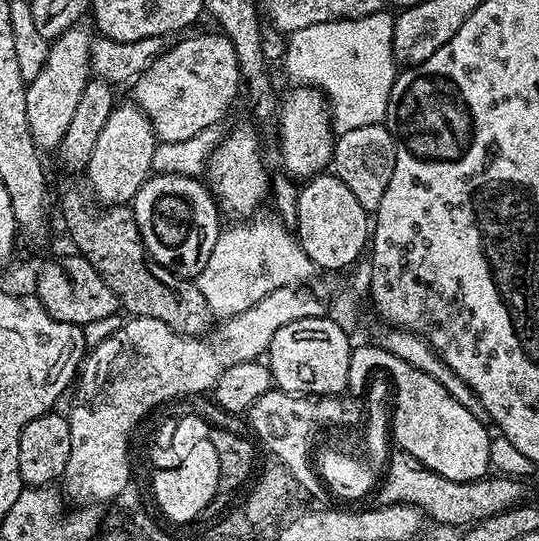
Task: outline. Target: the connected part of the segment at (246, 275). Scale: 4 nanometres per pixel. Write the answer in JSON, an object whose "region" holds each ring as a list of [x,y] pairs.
{"region":[[[261,208],[252,216],[246,217],[238,226],[222,229],[215,240],[215,248],[211,248],[211,260],[207,260],[207,268],[198,274],[195,281],[199,292],[203,292],[203,300],[212,308],[214,315],[232,316],[239,312],[247,312],[251,304],[259,304],[267,292],[275,292],[275,288],[284,286],[304,287],[315,275],[313,261],[303,252],[297,243],[294,231],[288,230],[281,222],[281,217],[272,209]]]}

